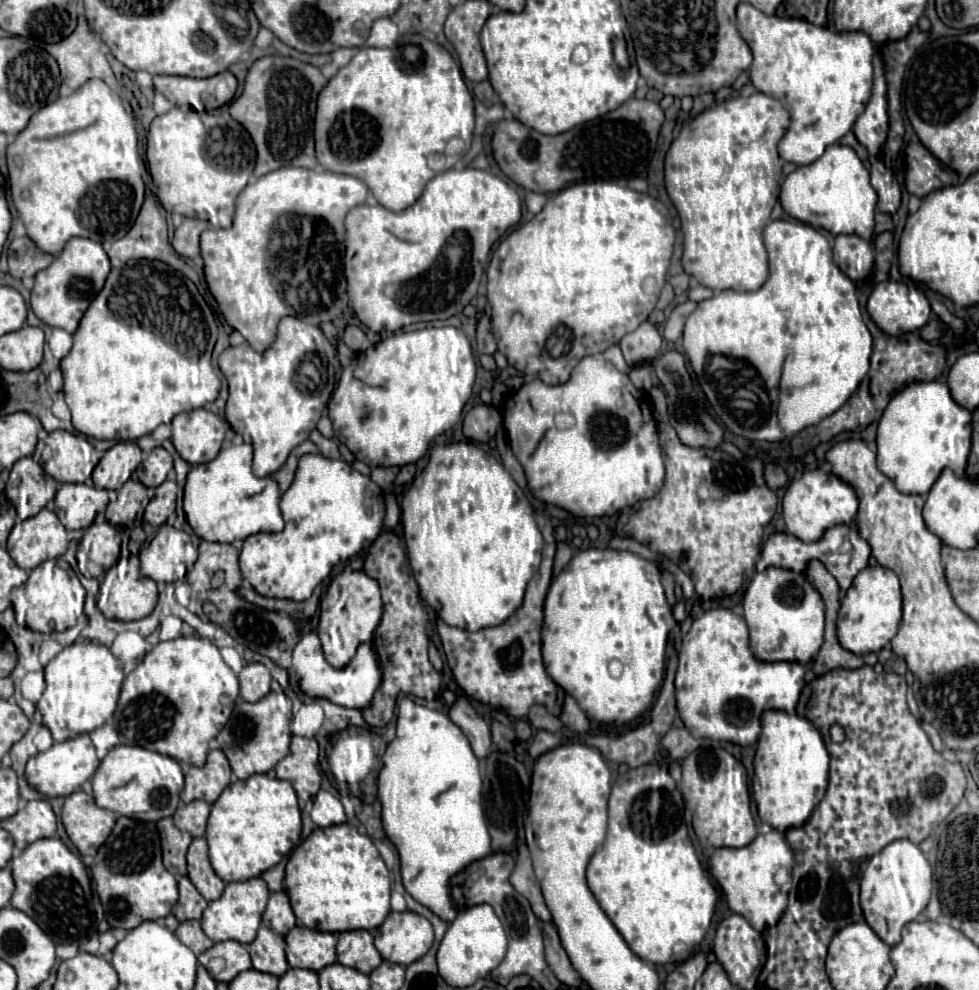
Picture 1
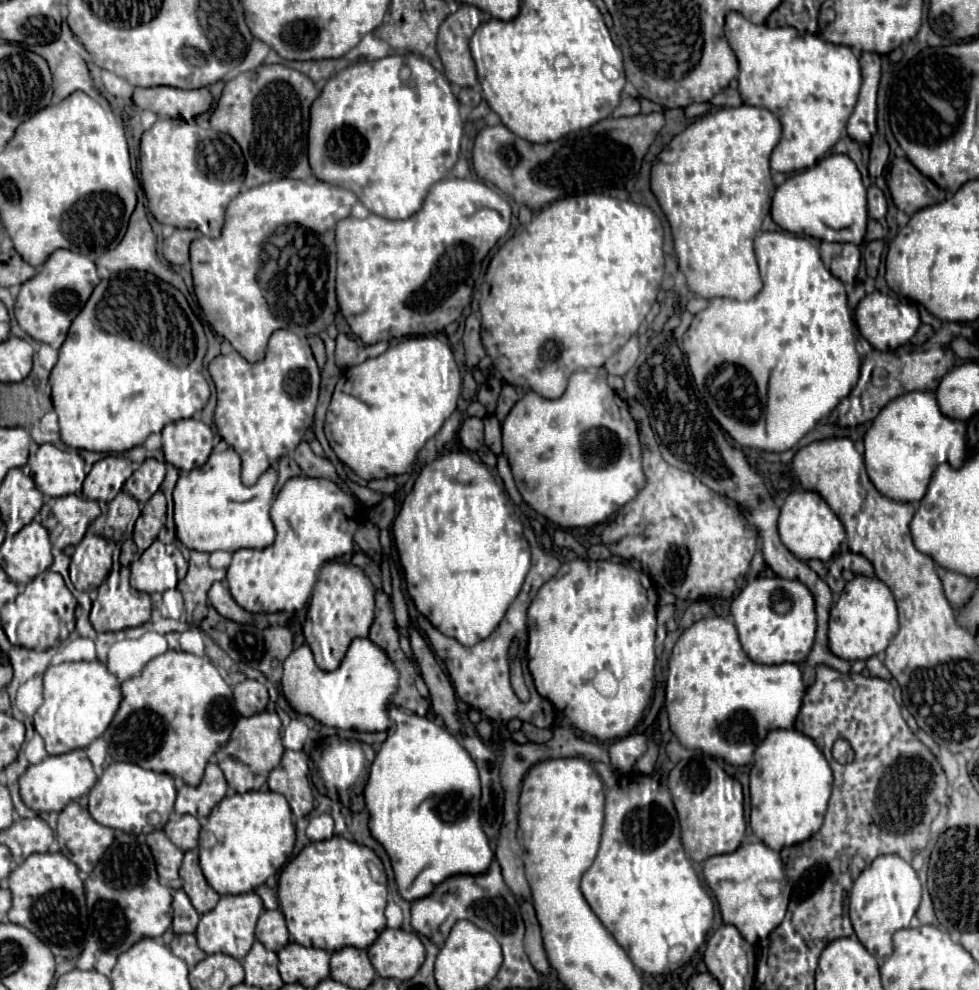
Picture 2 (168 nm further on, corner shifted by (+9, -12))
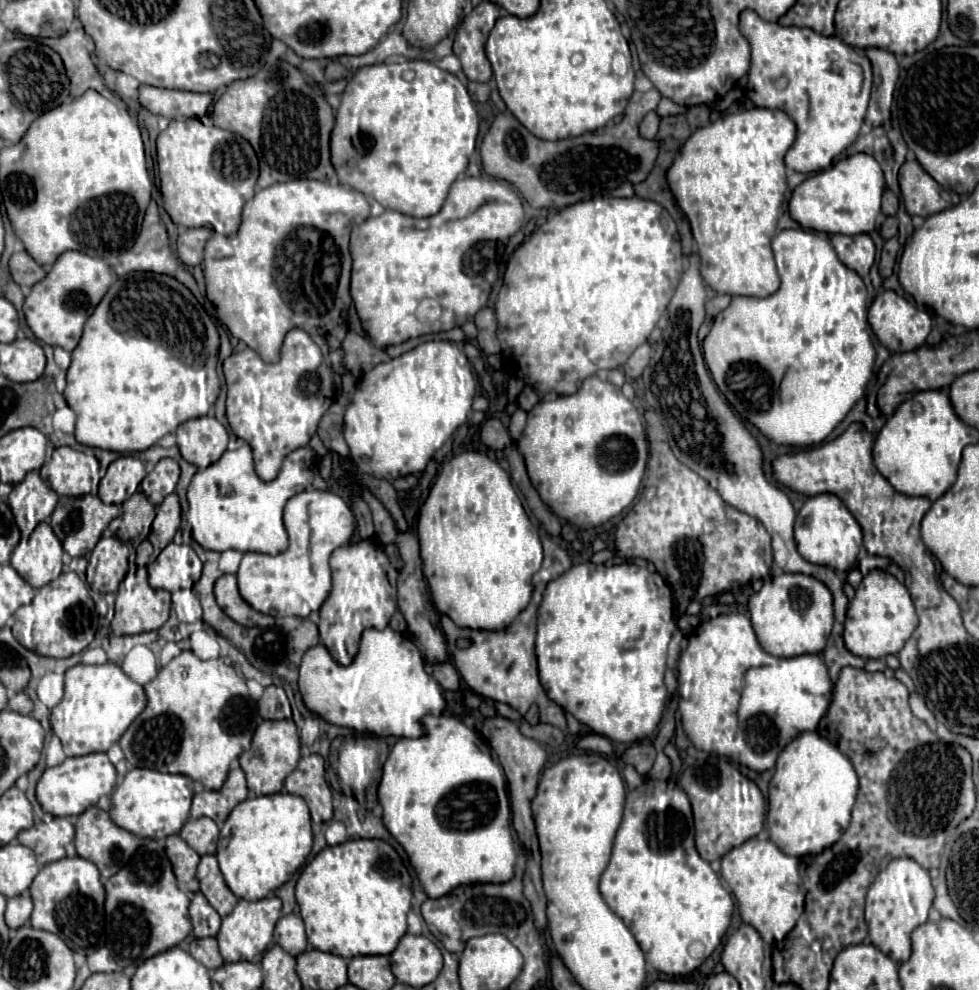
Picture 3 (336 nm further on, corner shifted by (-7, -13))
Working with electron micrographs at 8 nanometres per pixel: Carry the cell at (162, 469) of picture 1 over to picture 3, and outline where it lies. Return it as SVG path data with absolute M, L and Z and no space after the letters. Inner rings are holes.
M162 458L154 466L154 470L142 480L140 488L152 504L160 504L168 494L174 492L178 478L180 478L178 462L172 458Z

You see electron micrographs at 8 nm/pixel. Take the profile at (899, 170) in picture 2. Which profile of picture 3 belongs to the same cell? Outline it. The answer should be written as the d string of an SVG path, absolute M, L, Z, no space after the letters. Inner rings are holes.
M916 160L902 164L898 180L902 200L910 216L928 218L952 206L950 200L944 200L942 186L928 172L924 172L924 168Z

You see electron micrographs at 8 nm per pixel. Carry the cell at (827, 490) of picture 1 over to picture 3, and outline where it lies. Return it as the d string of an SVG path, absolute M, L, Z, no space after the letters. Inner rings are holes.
M818 494L804 502L796 516L794 538L798 552L812 564L828 566L836 572L848 572L854 568L858 552L862 548L862 528L844 506L844 502L834 494Z

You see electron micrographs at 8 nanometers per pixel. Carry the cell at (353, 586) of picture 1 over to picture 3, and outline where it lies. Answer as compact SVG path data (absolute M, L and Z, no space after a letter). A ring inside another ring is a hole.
M372 538L356 544L340 546L332 552L332 592L320 608L320 638L332 658L340 664L350 664L358 652L360 634L364 628L386 628L396 610L396 580L398 572L388 554Z

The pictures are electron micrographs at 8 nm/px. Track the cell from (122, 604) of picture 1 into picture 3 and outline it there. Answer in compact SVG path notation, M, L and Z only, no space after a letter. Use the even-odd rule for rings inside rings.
M146 570L136 572L132 590L118 590L116 614L112 620L112 632L116 636L142 634L158 630L170 614L170 592L154 590L148 584Z

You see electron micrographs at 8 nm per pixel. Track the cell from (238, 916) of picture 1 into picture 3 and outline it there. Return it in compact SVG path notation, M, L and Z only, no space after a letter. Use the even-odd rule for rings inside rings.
M268 896L258 902L238 900L232 914L222 918L222 928L216 936L224 962L256 962L256 964L260 964L264 952L272 944L274 926L276 926L280 914L282 914L282 902L276 896Z

